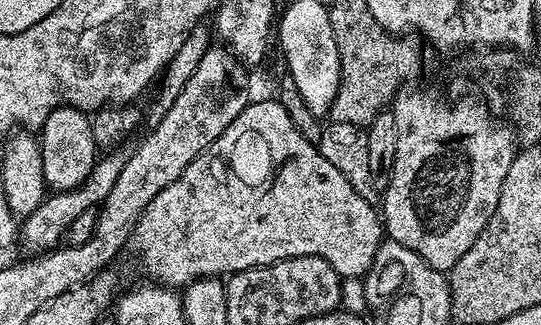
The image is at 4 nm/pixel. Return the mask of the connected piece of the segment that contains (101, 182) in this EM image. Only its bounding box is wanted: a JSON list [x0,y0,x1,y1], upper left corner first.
[19,140,134,255]

